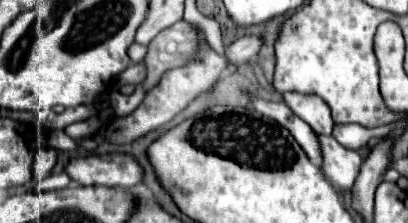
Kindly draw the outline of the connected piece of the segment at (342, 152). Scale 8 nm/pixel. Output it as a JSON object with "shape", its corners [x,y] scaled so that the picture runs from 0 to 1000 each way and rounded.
{"shape":[[[779,610],[794,682],[789,771],[799,798],[838,861],[863,861],[863,834],[877,798],[887,700],[873,673],[833,655],[814,610]]]}

